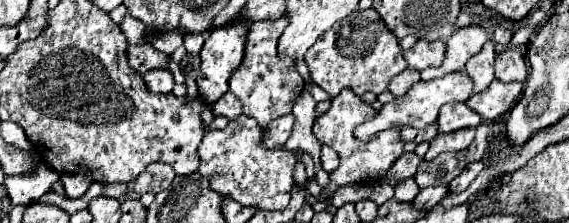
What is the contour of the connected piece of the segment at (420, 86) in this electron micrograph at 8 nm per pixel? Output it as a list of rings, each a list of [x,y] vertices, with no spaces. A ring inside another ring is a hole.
[[[464,71],[460,73],[450,73],[446,77],[434,79],[434,81],[418,81],[404,97],[398,97],[390,103],[384,103],[380,111],[376,111],[376,115],[372,115],[368,121],[364,121],[362,125],[358,125],[354,129],[354,137],[360,139],[362,143],[368,143],[368,139],[380,131],[392,129],[392,127],[426,127],[430,123],[434,123],[438,119],[438,111],[444,103],[458,103],[458,101],[468,101],[468,97],[472,95],[472,87],[470,87],[470,79]]]

